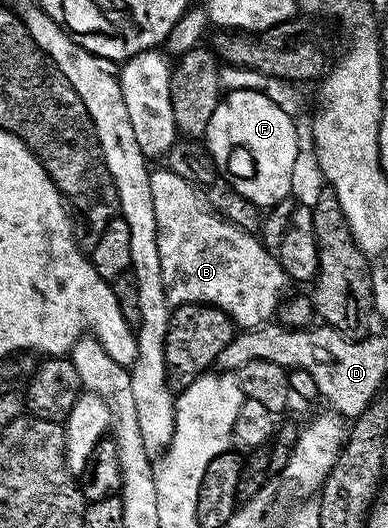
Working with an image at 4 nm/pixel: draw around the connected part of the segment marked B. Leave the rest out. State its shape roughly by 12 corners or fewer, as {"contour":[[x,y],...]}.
{"contour":[[150,179],[172,305],[271,322],[288,276],[191,180]]}

